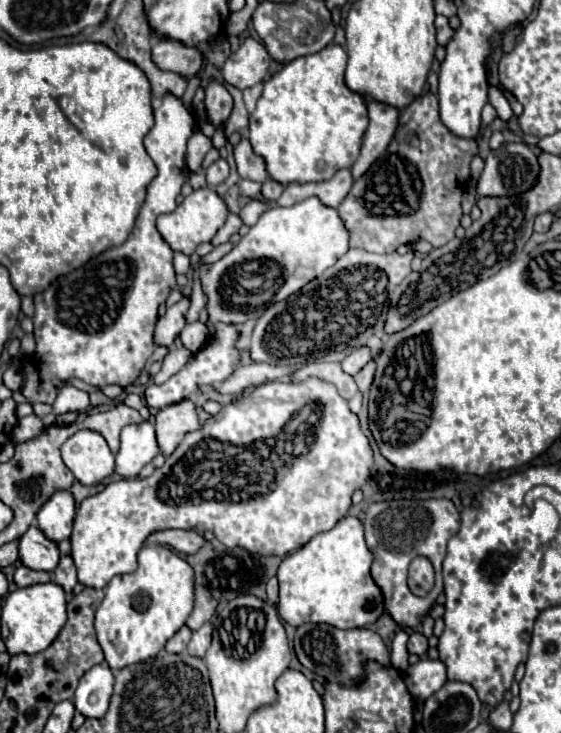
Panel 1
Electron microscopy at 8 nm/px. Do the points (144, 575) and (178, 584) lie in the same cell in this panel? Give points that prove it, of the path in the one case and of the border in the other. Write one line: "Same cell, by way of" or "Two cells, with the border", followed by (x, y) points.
Same cell, by way of (160, 582)

